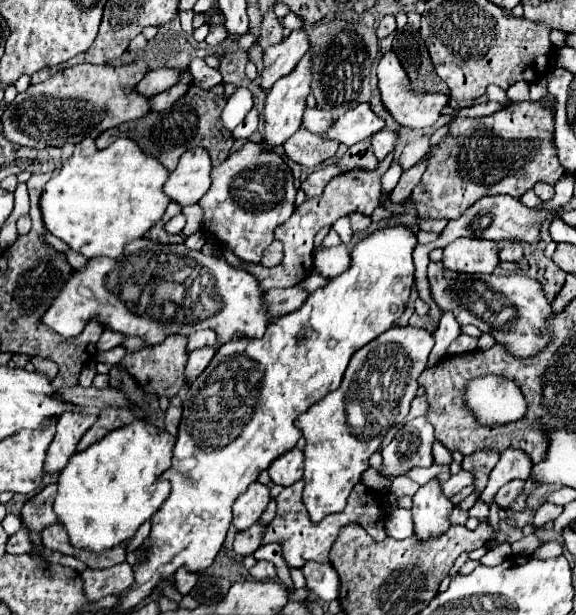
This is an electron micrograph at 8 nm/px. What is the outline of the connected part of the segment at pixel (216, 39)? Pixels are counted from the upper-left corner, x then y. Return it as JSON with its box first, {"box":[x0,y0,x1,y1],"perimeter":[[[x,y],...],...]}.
{"box":[205,24,227,46],"perimeter":[[[210,24],[205,42],[211,46],[219,45],[226,39],[226,36],[227,33],[223,26]]]}

